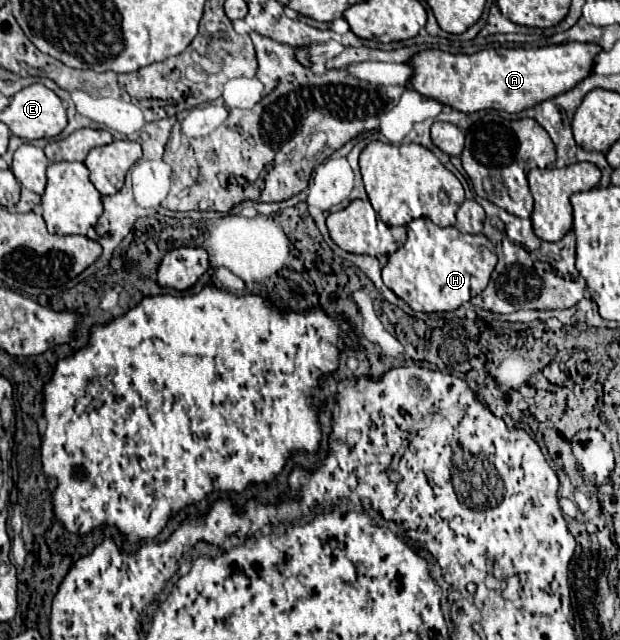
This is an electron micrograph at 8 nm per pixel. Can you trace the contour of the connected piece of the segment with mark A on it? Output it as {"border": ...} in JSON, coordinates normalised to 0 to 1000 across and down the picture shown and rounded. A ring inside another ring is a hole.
{"border":[[[905,67],[869,77],[798,73],[763,86],[731,86],[708,77],[689,77],[660,95],[669,108],[660,133],[679,148],[705,155],[747,177],[779,170],[837,177],[924,139],[950,120],[966,80],[969,73],[960,67]]]}

